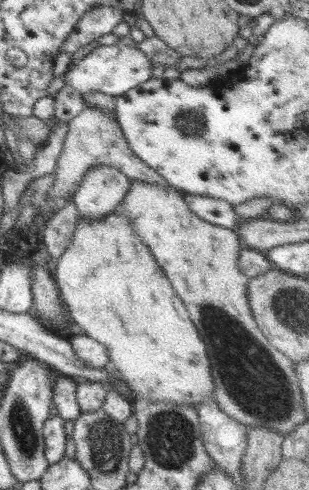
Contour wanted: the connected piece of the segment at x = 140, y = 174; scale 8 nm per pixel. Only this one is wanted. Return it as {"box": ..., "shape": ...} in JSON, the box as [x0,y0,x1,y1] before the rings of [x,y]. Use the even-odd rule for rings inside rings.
{"box":[46,104,172,205],"shape":[[[84,104],[84,108],[69,121],[69,131],[65,136],[63,150],[58,158],[55,170],[55,179],[51,189],[48,191],[46,202],[51,205],[57,198],[64,198],[69,194],[73,195],[77,186],[81,183],[83,176],[90,167],[108,165],[121,170],[130,180],[154,183],[163,187],[172,185],[152,167],[141,161],[128,146],[126,137],[116,120],[115,110],[99,109]]]}

